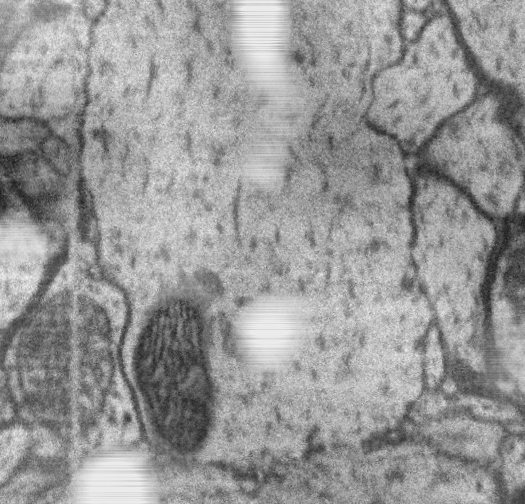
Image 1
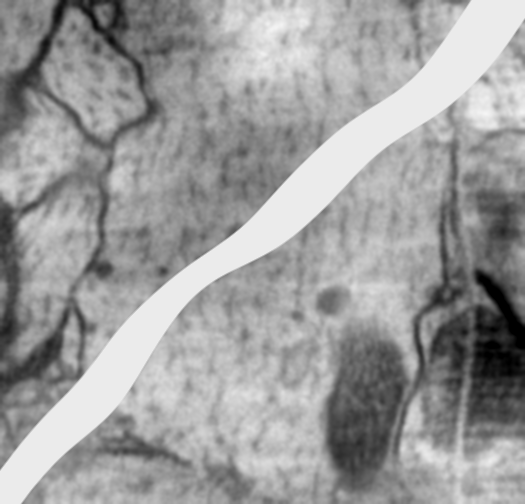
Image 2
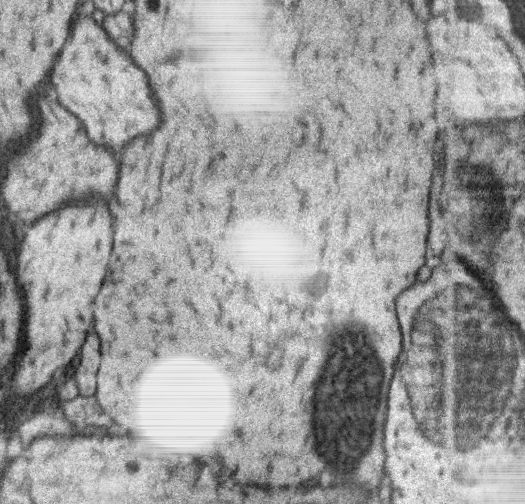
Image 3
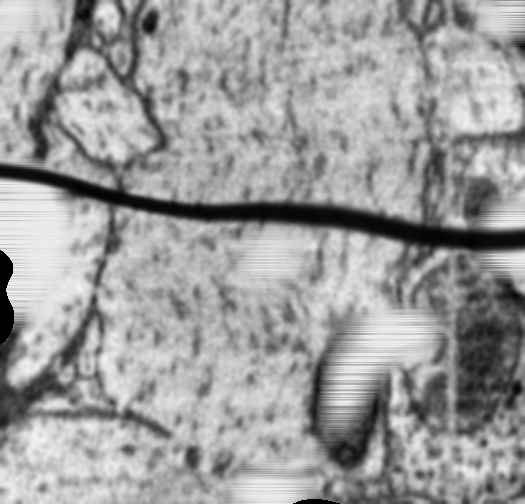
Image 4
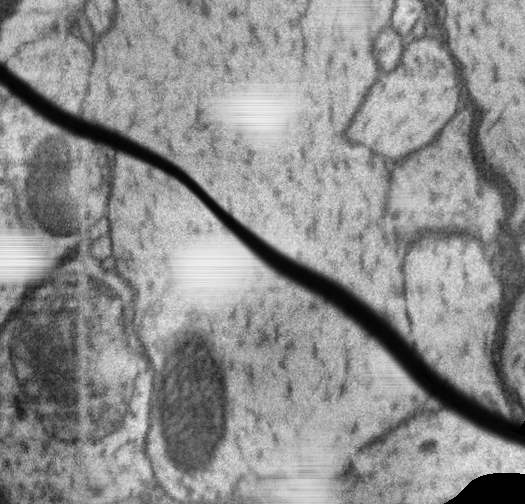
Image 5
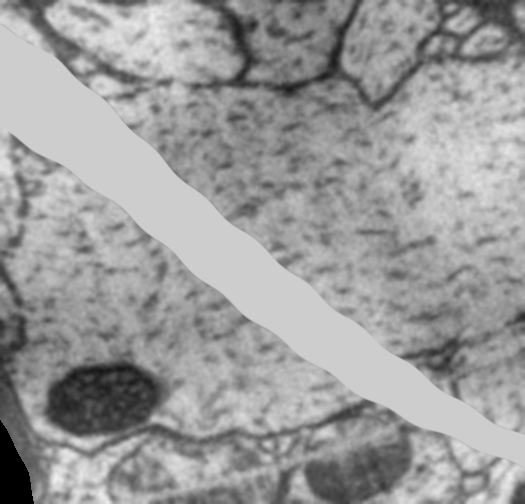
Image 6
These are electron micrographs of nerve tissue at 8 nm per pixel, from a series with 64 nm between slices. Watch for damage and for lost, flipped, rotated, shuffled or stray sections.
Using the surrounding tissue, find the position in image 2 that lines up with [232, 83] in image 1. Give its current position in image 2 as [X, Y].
[281, 71]

